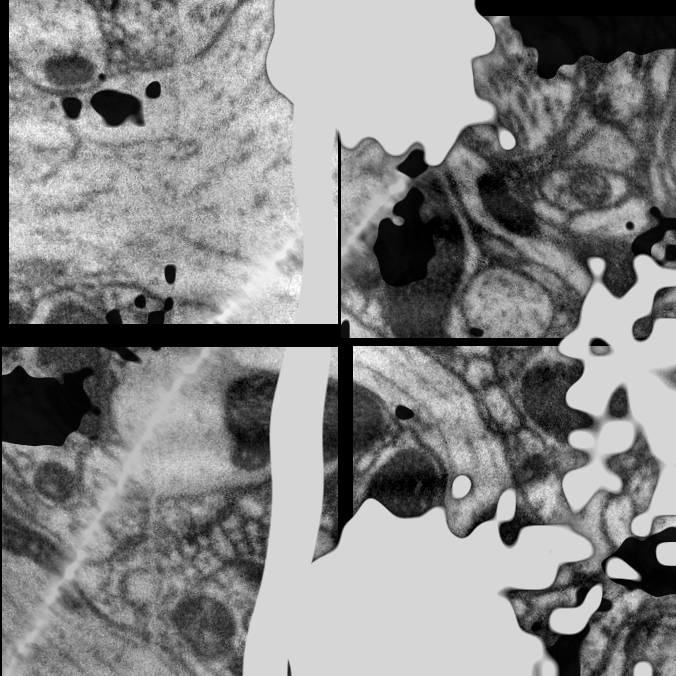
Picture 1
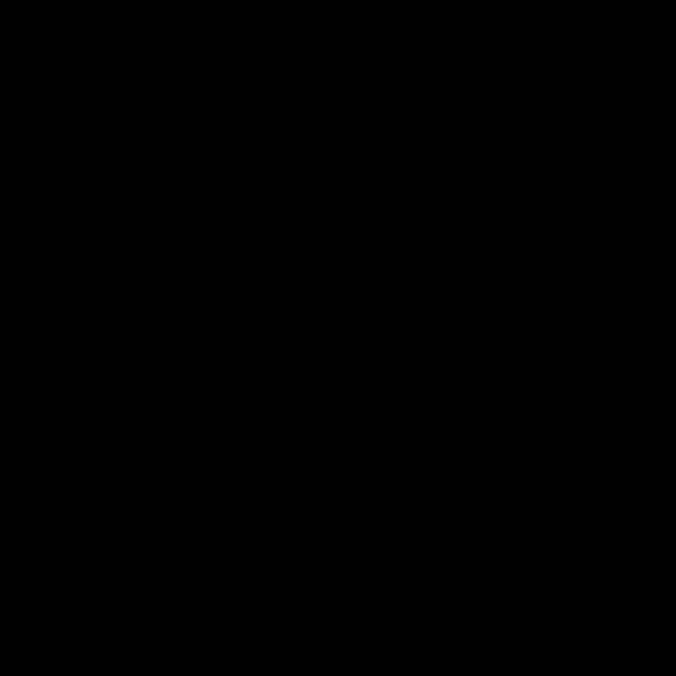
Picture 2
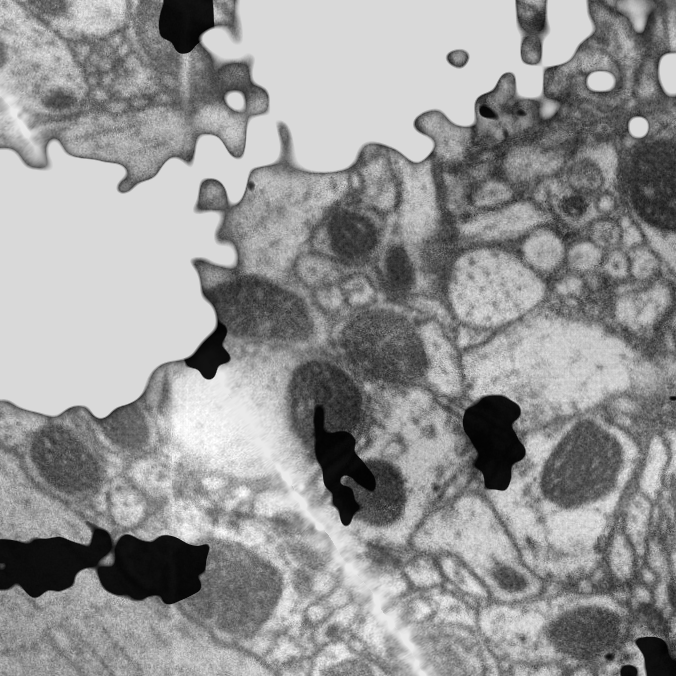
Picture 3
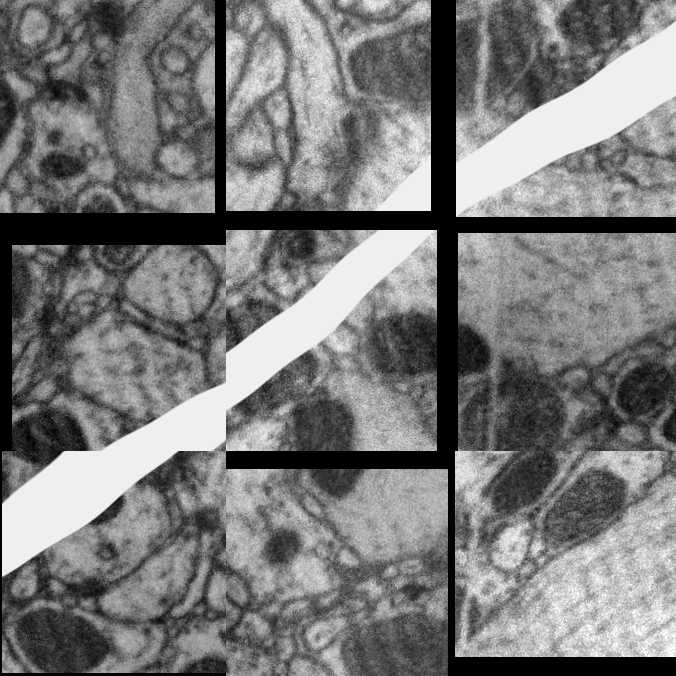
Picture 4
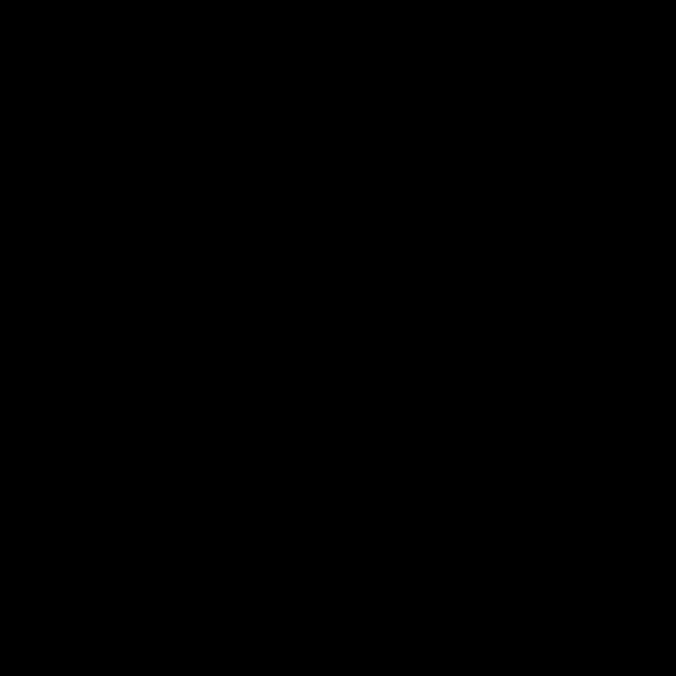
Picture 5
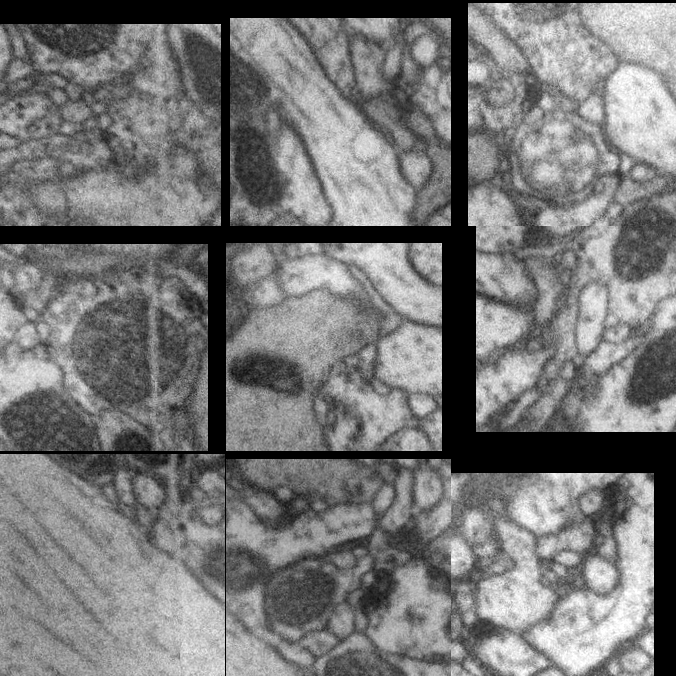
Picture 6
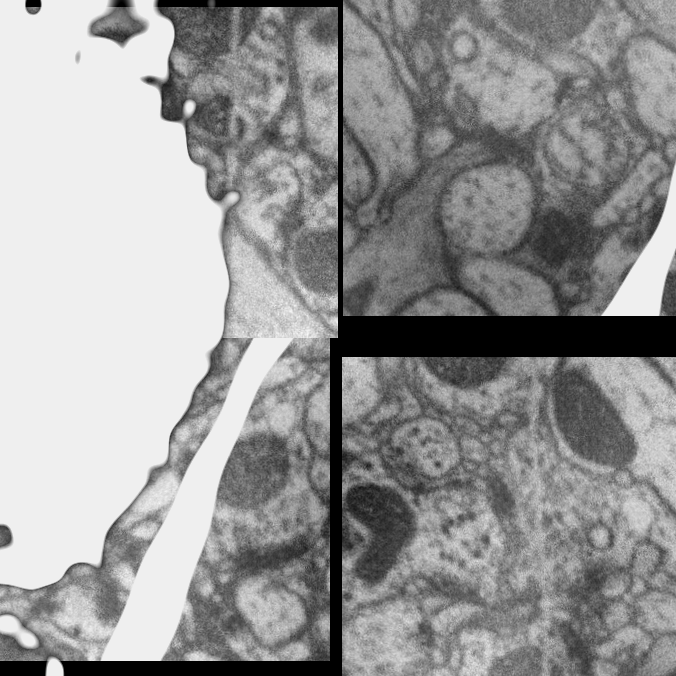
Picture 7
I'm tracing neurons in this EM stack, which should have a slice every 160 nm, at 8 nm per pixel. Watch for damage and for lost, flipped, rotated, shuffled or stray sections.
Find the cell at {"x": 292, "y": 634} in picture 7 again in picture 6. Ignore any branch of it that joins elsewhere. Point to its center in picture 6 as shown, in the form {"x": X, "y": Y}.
{"x": 517, "y": 599}

